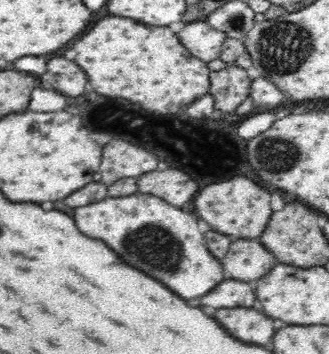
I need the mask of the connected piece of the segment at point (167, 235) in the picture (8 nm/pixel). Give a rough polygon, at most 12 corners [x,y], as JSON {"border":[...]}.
{"border":[[143,193],[73,209],[87,237],[203,297],[225,279],[195,215]]}

